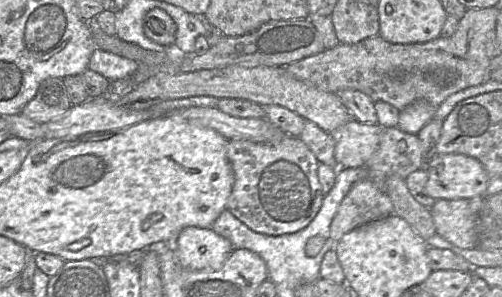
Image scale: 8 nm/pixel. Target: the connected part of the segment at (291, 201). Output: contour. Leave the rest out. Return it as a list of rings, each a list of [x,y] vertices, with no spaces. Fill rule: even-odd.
[[[287,135],[278,145],[228,140],[226,155],[234,174],[227,209],[254,232],[280,236],[305,229],[324,199],[318,180],[318,161],[299,138]]]

